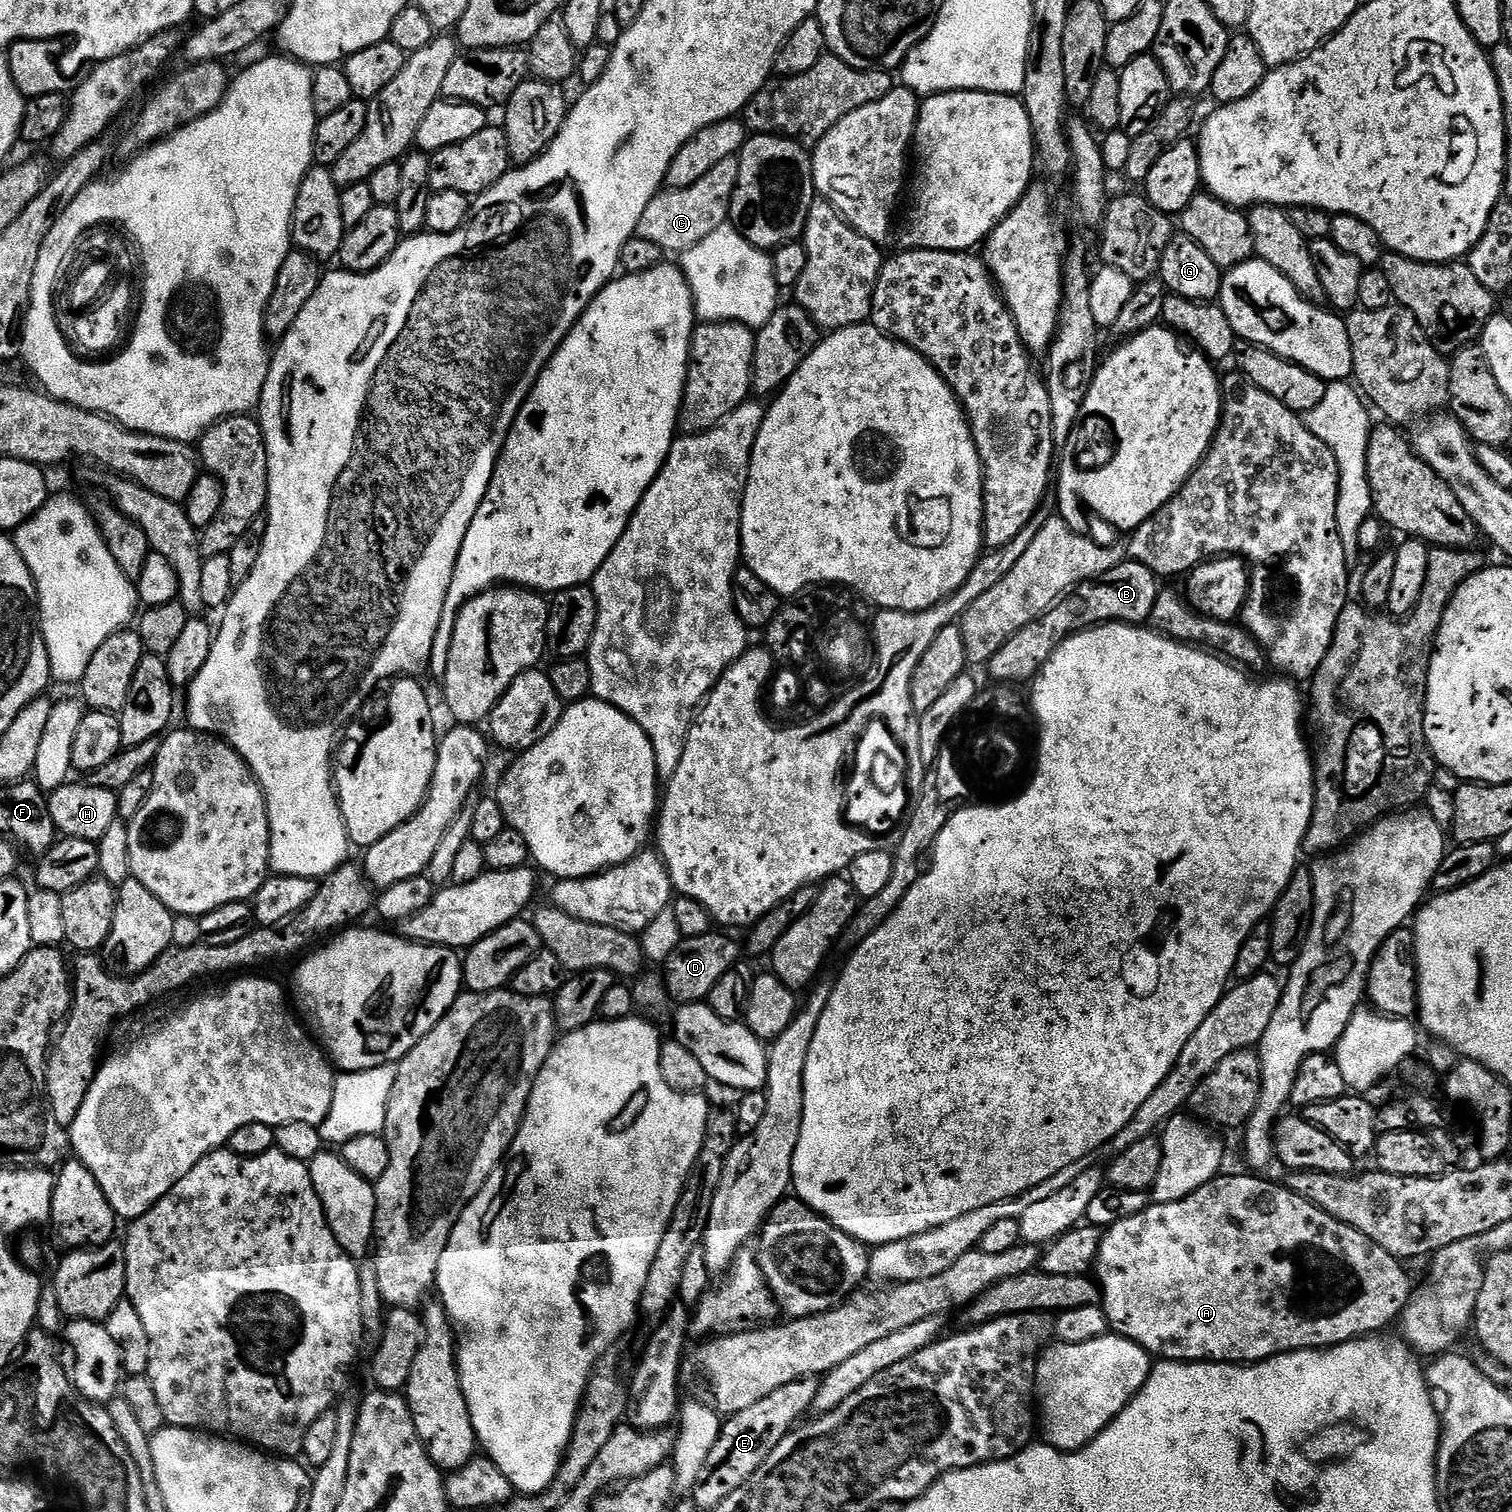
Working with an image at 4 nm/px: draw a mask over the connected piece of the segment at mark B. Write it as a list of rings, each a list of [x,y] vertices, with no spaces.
[[[1125,559],[1123,564],[1114,566],[1114,570],[1106,570],[1106,574],[1082,582],[1067,596],[1057,600],[1054,607],[1030,622],[1030,626],[1018,630],[1018,634],[1014,634],[1014,638],[1010,638],[1006,646],[1002,646],[1002,650],[988,660],[986,671],[993,676],[993,681],[1001,684],[1027,685],[1039,676],[1060,643],[1076,633],[1087,632],[1090,628],[1109,622],[1140,626],[1151,621],[1154,602],[1160,591],[1162,584],[1156,573],[1137,560]]]

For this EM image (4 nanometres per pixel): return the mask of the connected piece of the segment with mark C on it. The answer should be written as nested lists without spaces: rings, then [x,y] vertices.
[[[731,156],[718,162],[718,166],[714,166],[706,178],[698,178],[694,186],[660,191],[650,206],[646,206],[636,227],[636,235],[646,238],[646,242],[654,242],[654,246],[663,248],[668,254],[683,254],[698,246],[698,242],[714,234],[718,226],[729,223],[734,190],[738,186],[739,165],[740,157]]]

